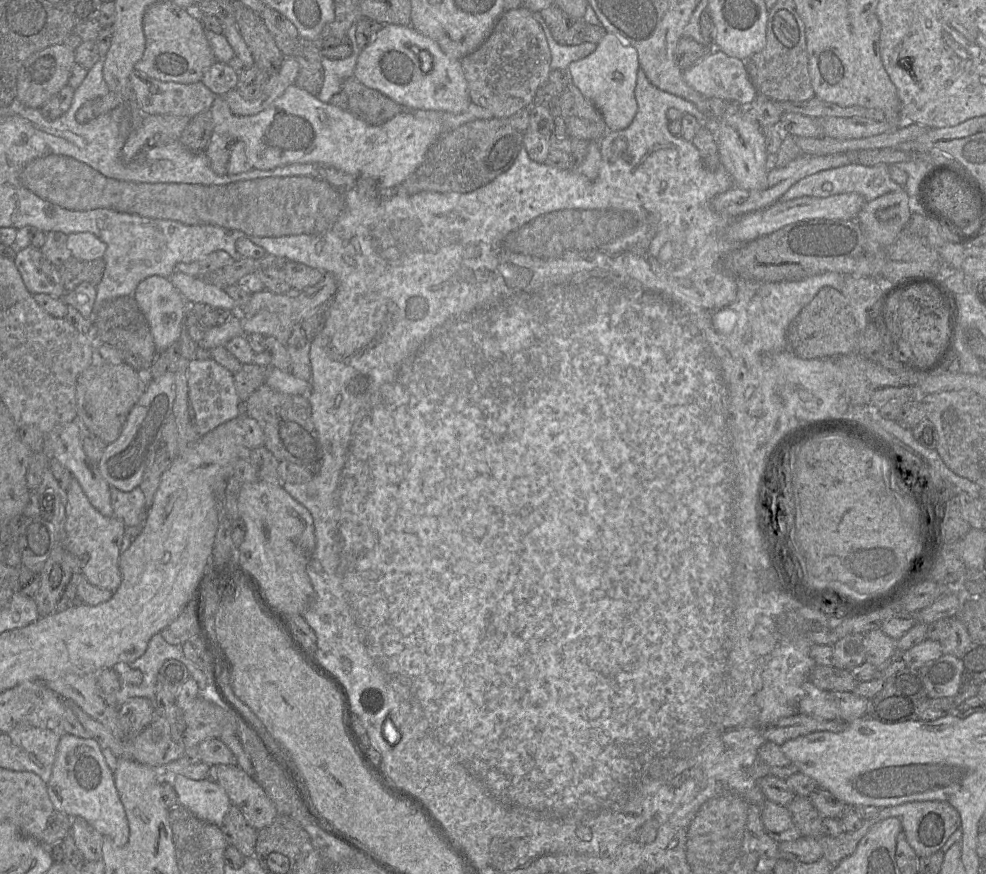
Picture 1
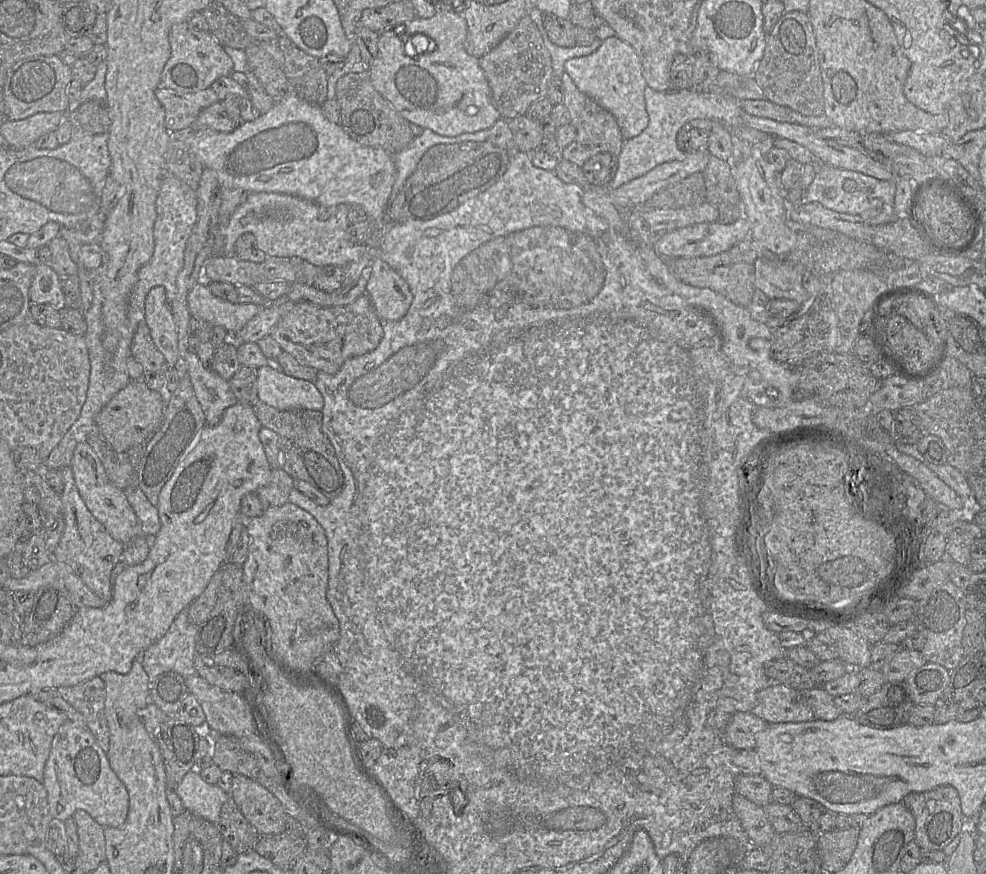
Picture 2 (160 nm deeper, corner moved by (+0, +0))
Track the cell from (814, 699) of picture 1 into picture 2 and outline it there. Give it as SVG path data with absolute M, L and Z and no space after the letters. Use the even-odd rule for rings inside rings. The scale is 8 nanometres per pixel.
M782 683L772 684L760 690L757 694L757 704L751 713L770 723L798 723L814 720L814 713L803 701L801 691L788 687Z

